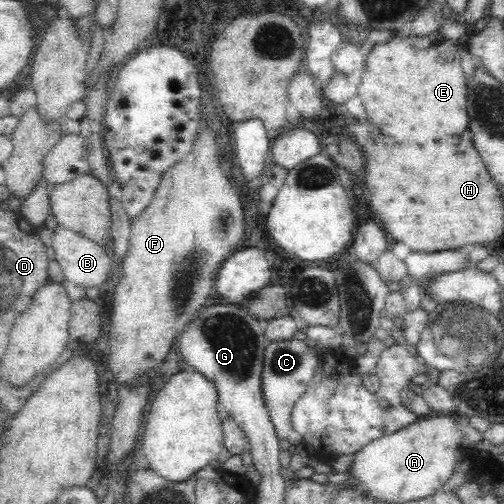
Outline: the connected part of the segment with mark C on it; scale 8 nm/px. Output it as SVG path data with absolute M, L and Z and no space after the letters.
M292 338L284 342L270 342L266 347L262 389L264 389L265 405L276 426L276 434L281 439L287 439L291 443L299 441L298 431L292 421L292 412L297 400L306 394L317 366L318 357L306 341Z

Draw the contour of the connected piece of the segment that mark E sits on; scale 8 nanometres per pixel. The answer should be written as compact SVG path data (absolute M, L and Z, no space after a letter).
M432 32L422 38L399 35L382 50L366 54L360 98L370 124L398 144L460 138L471 124L466 112L467 79L456 49L455 43Z

